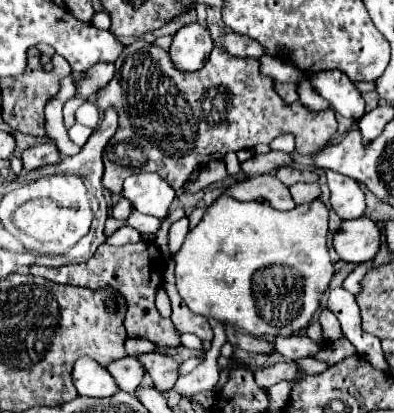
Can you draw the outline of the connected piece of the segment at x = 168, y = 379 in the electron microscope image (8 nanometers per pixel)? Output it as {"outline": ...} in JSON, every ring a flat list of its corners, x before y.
{"outline":[[139,353,137,359,143,363,143,367,147,369,147,373,153,379,153,387,161,393,167,393,169,389,173,389,179,373,179,365,163,353]]}

